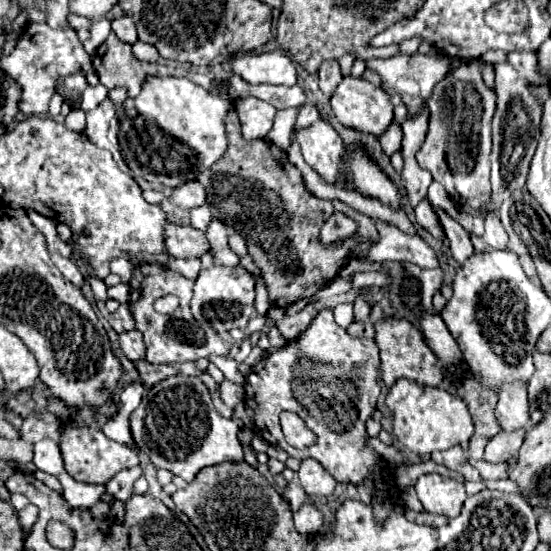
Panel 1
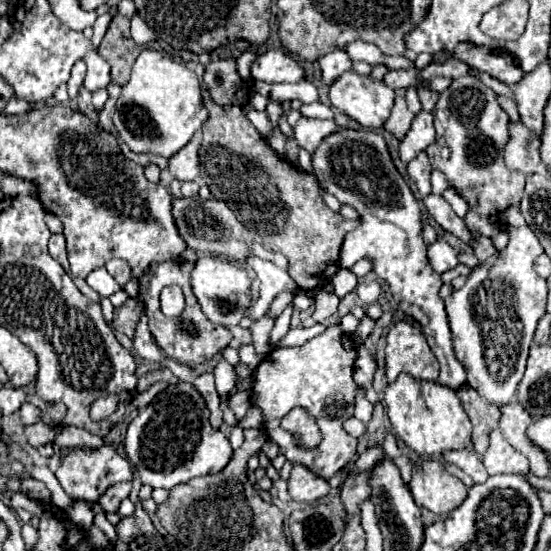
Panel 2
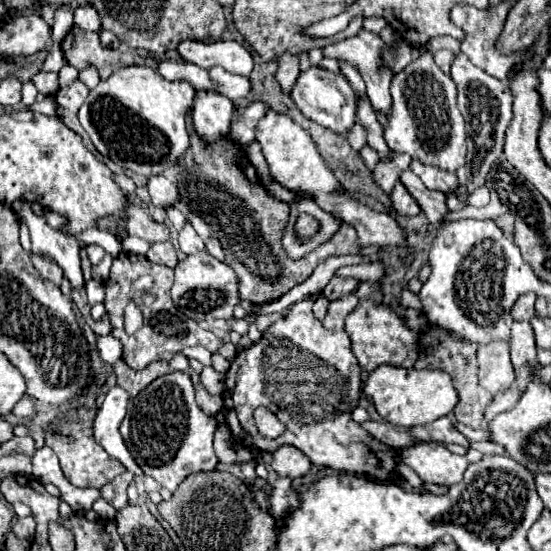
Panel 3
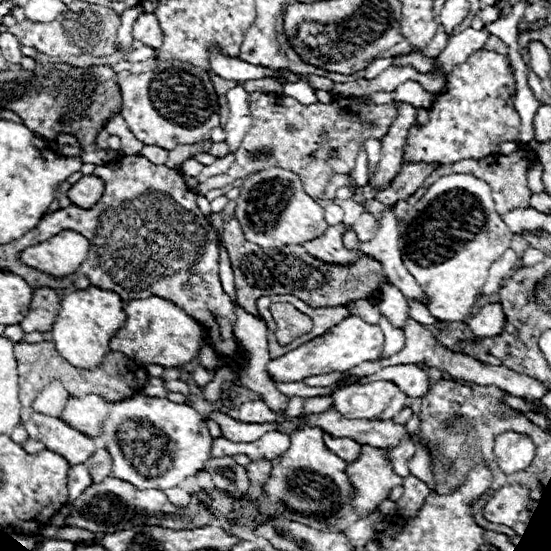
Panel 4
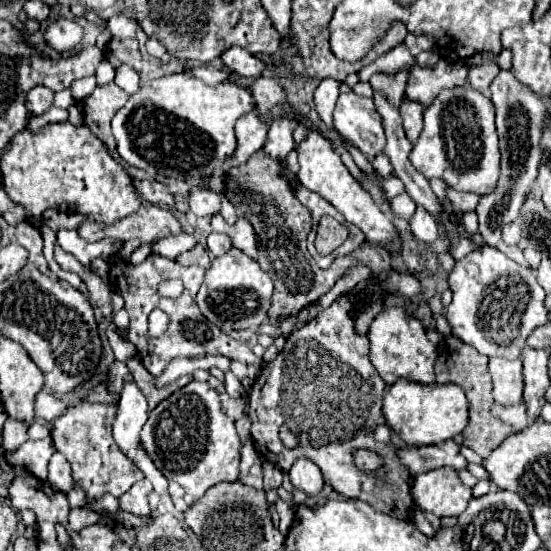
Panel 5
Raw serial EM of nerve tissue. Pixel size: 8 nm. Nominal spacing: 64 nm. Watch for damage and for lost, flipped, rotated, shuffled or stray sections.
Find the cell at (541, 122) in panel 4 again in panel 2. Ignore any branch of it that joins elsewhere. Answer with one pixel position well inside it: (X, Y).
(40, 55)

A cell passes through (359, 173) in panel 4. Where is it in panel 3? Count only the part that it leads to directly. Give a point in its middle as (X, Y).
(101, 271)

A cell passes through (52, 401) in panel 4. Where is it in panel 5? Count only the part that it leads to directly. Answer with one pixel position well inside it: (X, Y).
(516, 416)

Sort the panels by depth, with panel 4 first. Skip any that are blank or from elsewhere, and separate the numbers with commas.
4, 5, 3, 1, 2

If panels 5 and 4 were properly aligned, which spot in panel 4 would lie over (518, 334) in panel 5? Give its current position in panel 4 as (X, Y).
(112, 446)

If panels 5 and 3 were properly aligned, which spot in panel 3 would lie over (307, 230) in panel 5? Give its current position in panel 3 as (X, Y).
(279, 229)

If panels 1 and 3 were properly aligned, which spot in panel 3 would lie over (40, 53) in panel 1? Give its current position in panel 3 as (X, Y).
(9, 43)

